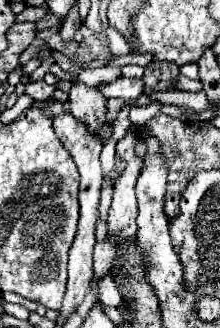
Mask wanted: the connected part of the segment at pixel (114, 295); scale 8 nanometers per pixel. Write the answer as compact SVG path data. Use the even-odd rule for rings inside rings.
M110 277L102 279L102 293L100 293L100 301L106 307L118 307L122 303L122 295L120 291L114 287L114 281Z

